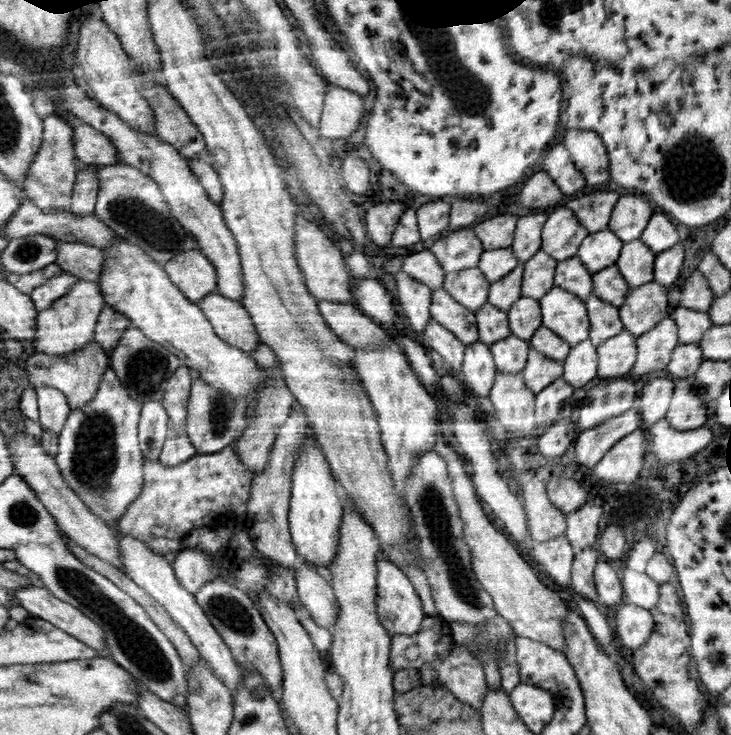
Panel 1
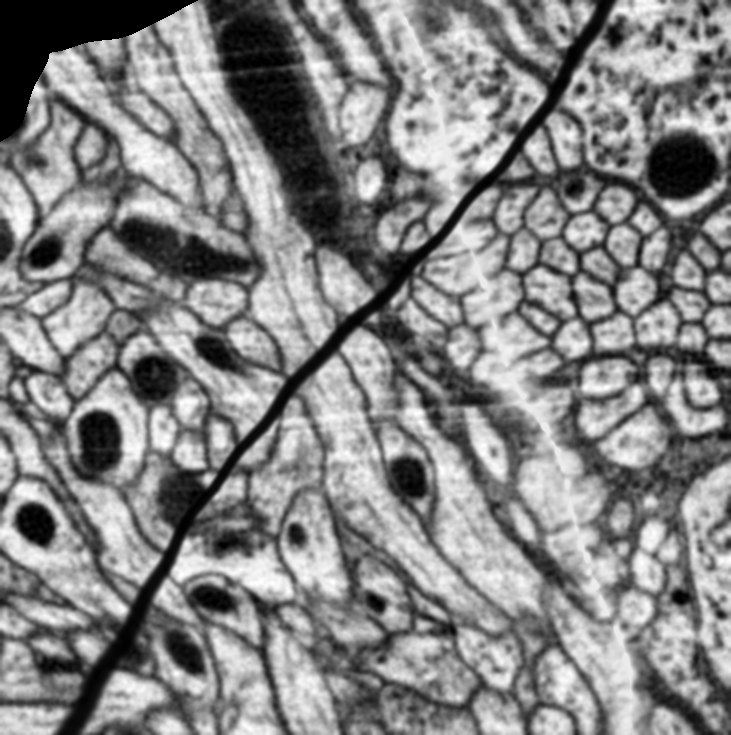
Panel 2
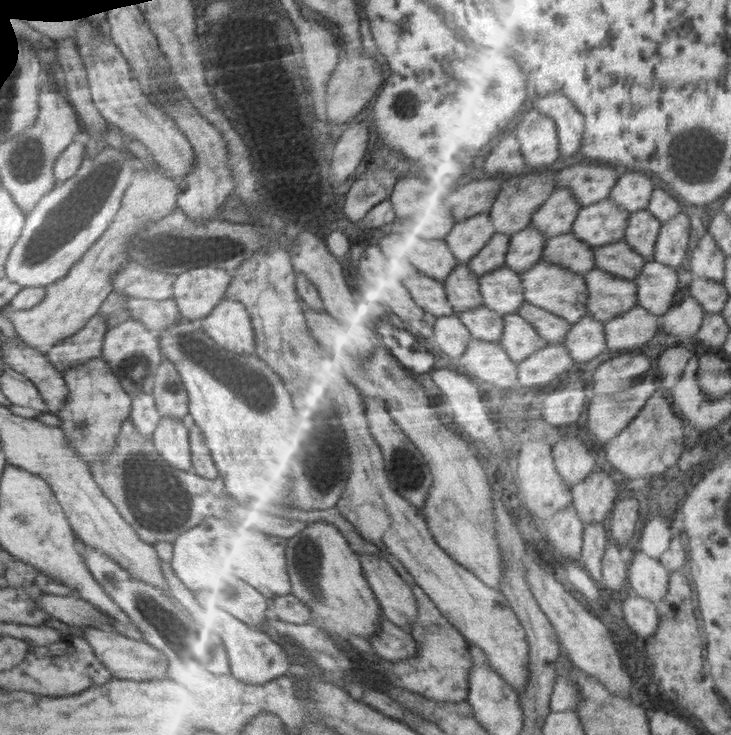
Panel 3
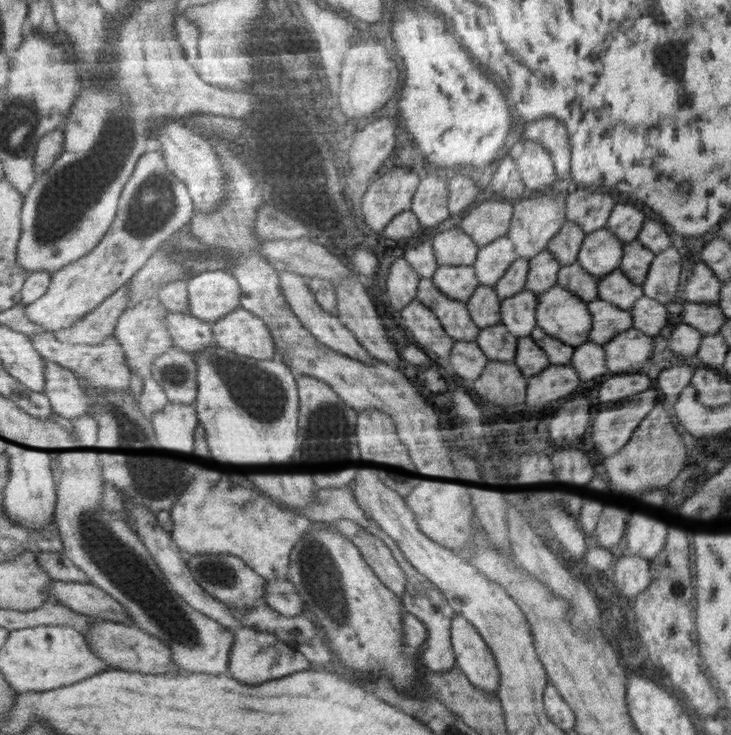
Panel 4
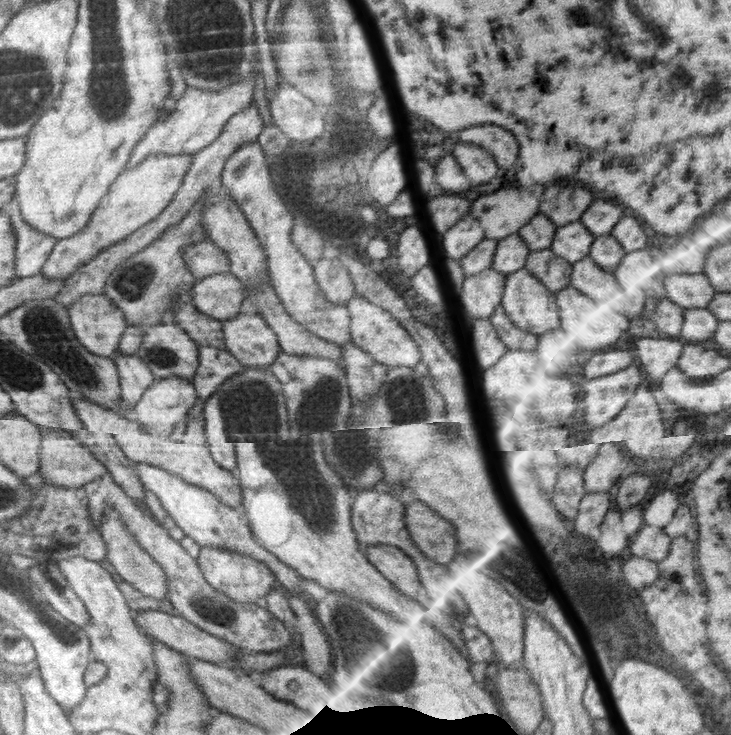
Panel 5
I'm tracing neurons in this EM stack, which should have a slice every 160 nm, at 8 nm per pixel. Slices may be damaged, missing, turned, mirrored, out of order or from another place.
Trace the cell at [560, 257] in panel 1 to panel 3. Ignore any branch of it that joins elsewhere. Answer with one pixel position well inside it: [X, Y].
[556, 218]

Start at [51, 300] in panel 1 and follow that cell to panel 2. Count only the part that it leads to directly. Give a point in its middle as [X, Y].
[55, 293]

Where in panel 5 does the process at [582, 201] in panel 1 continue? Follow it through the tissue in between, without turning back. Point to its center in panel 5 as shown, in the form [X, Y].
[565, 206]

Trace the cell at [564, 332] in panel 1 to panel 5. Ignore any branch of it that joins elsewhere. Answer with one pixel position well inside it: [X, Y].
[531, 305]

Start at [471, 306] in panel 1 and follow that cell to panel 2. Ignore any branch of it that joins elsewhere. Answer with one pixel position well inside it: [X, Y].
[452, 275]

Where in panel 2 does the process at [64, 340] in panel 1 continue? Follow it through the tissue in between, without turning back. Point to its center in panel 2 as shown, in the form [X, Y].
[86, 317]

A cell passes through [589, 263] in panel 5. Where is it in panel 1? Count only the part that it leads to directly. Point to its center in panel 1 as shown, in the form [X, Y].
[609, 285]

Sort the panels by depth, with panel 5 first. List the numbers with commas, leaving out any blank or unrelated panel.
5, 4, 3, 2, 1

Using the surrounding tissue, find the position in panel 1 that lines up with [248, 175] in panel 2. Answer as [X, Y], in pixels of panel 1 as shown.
[230, 158]

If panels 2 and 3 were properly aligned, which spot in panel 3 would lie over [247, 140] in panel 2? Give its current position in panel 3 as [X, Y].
[231, 133]

